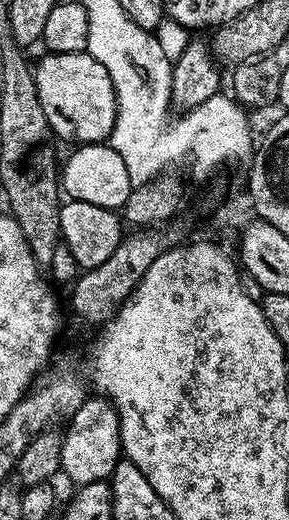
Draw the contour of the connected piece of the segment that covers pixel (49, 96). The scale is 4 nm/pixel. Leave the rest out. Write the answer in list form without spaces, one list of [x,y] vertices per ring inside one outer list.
[[[88,51],[83,53],[46,52],[41,62],[36,62],[33,74],[43,103],[43,115],[51,127],[54,138],[73,141],[82,145],[108,142],[115,127],[117,96],[107,75],[107,67],[99,63]]]

